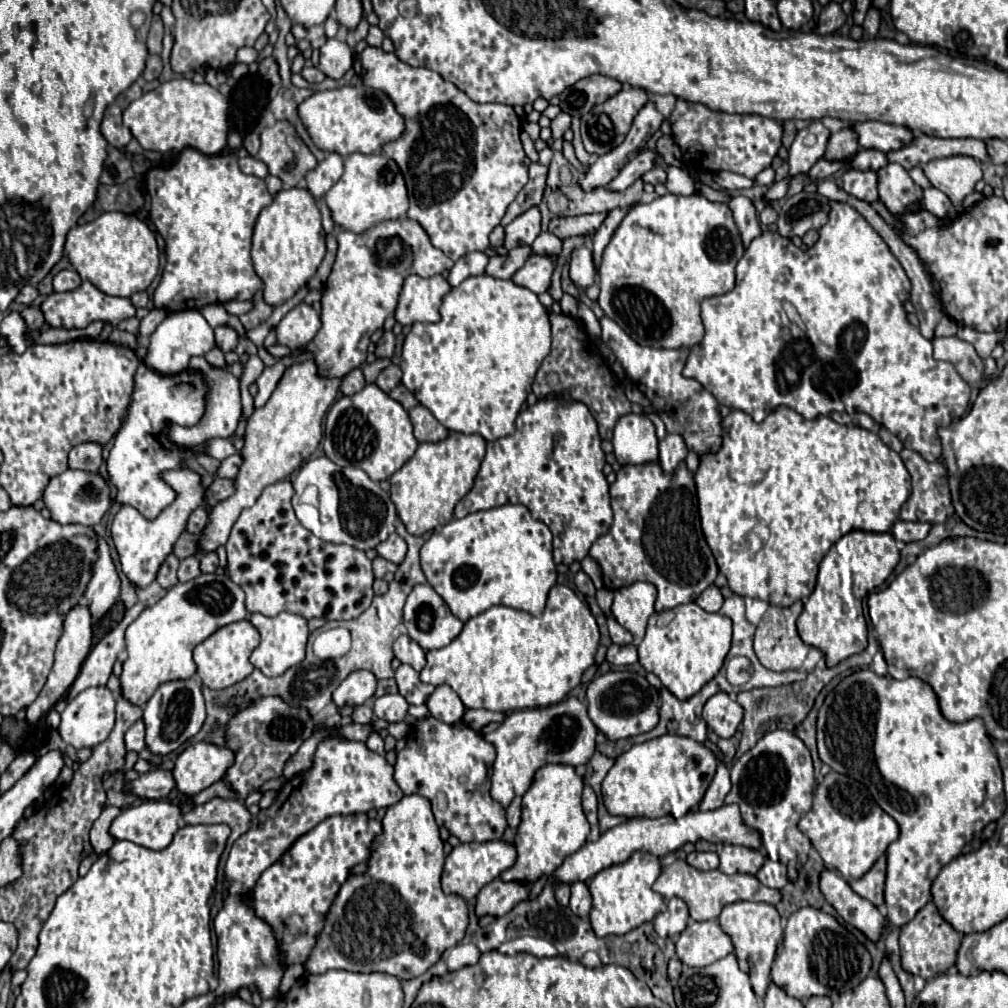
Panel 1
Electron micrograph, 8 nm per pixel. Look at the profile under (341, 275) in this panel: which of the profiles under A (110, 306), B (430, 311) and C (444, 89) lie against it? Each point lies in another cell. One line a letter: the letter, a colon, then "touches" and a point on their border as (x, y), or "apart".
A: apart
B: touches (403, 283)
C: touches (429, 238)

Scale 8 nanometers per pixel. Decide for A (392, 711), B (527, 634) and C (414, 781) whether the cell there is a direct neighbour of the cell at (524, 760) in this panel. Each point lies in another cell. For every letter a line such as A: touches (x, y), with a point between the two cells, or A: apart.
A: apart
B: touches (536, 707)
C: touches (491, 795)

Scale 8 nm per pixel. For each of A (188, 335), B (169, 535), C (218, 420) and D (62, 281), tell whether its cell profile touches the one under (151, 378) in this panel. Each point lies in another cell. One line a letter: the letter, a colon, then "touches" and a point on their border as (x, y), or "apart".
A: touches (162, 374)
B: touches (167, 505)
C: touches (199, 419)
D: apart

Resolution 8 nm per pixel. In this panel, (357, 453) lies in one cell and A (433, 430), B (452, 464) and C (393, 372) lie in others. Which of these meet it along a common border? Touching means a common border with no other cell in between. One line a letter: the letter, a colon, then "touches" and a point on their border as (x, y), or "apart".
A: touches (412, 427)
B: touches (405, 461)
C: touches (380, 388)

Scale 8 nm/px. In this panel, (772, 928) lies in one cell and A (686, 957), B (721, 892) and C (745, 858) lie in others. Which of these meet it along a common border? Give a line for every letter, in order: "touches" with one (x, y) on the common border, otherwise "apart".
A: touches (726, 934)
B: touches (745, 900)
C: apart

